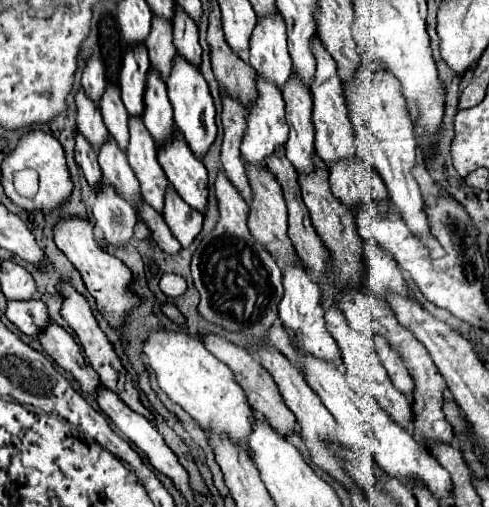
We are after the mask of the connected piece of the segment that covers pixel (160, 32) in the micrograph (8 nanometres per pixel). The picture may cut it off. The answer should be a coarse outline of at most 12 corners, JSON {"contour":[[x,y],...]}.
{"contour":[[153,16],[145,46],[167,80],[173,66],[173,26]]}

